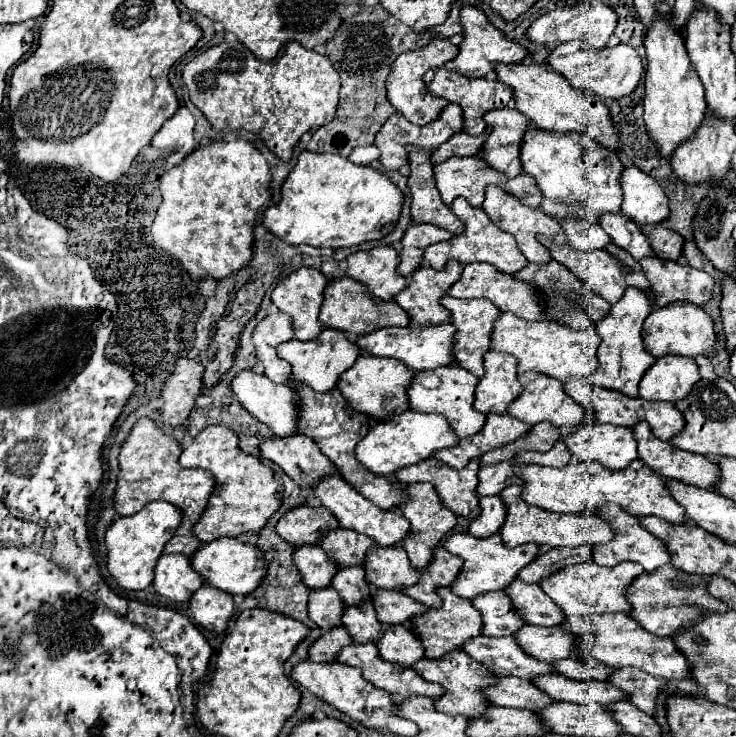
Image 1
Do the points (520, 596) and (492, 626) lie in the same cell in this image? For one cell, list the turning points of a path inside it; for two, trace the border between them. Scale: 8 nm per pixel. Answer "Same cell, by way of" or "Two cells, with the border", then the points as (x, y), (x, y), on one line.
Two cells, with the border (504, 590), (504, 593), (512, 602), (514, 611), (520, 616), (521, 620), (525, 621), (525, 624)

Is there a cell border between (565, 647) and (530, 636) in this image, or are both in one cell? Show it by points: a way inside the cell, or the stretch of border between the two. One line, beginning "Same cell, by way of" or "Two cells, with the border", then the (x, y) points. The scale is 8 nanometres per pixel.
Same cell, by way of (548, 640)

